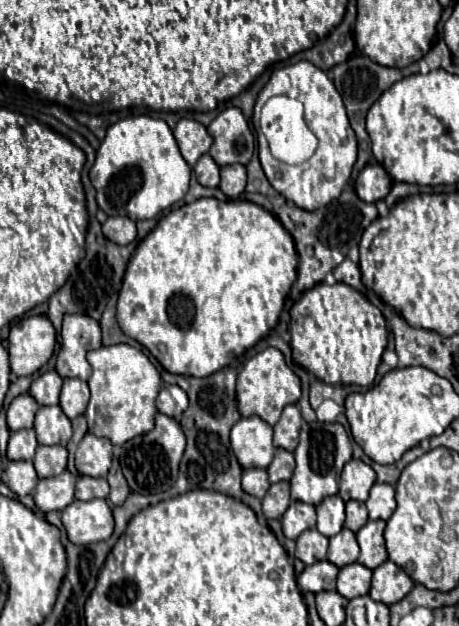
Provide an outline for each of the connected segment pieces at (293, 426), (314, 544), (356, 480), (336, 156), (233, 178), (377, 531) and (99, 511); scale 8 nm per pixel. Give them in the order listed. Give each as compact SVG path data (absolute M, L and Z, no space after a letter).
M295 404L291 406L285 406L277 426L273 426L275 430L275 438L273 438L273 444L277 448L283 448L283 450L289 450L293 452L295 446L297 446L297 438L299 438L299 430L301 430L301 424L303 424L303 418L301 418L301 412Z
M305 530L305 534L301 534L297 538L295 556L307 566L315 564L315 562L325 558L327 544L329 544L329 540L323 534L319 534L317 530Z
M351 460L345 464L339 476L339 496L349 500L365 502L369 498L369 490L375 484L375 470L361 460Z
M297 62L291 66L283 66L271 74L269 82L259 92L257 102L255 102L257 120L259 120L261 106L277 94L285 94L289 98L303 102L305 122L307 122L309 130L313 130L313 134L317 136L319 146L309 160L289 166L289 164L281 164L277 158L271 156L267 140L263 140L263 136L259 134L259 160L265 170L267 180L279 194L283 194L295 206L299 206L307 212L313 212L313 210L327 206L329 202L333 202L341 196L345 184L351 178L353 164L357 160L357 138L355 138L353 128L349 126L349 118L347 118L341 94L337 94L335 84L329 80L329 76L323 70L313 66L311 62Z
M225 166L225 168L221 168L219 188L227 198L231 198L231 200L241 198L241 194L245 192L245 182L247 182L245 166Z
M369 520L357 532L357 542L359 542L359 548L361 548L359 562L363 566L367 566L369 570L375 570L377 566L381 566L387 560L383 530L385 530L383 520Z
M75 500L71 502L63 514L61 522L67 530L67 538L73 544L93 544L93 542L103 542L113 534L113 516L111 508L105 500L89 500L81 502Z

